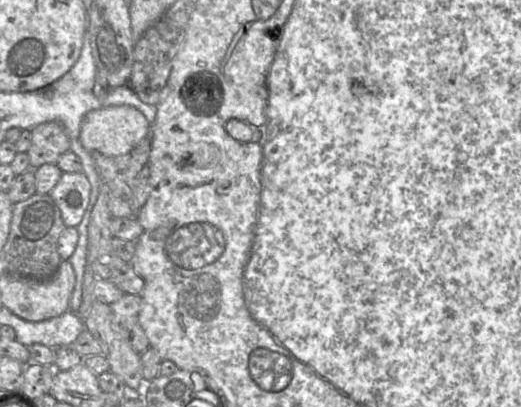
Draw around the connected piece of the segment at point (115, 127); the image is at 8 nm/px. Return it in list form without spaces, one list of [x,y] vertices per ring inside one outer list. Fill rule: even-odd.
[[[129,105],[100,106],[89,111],[82,120],[80,142],[90,153],[120,156],[128,153],[146,137],[151,138],[151,124],[135,107]]]

